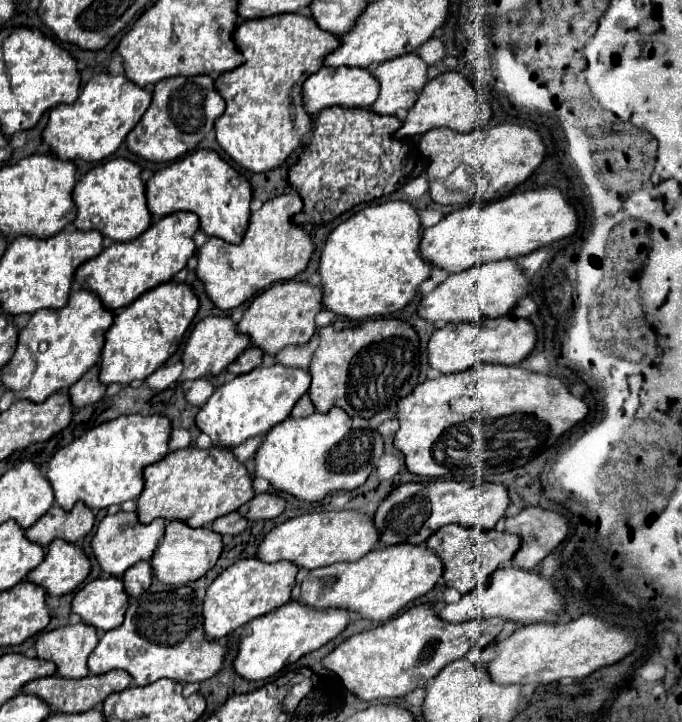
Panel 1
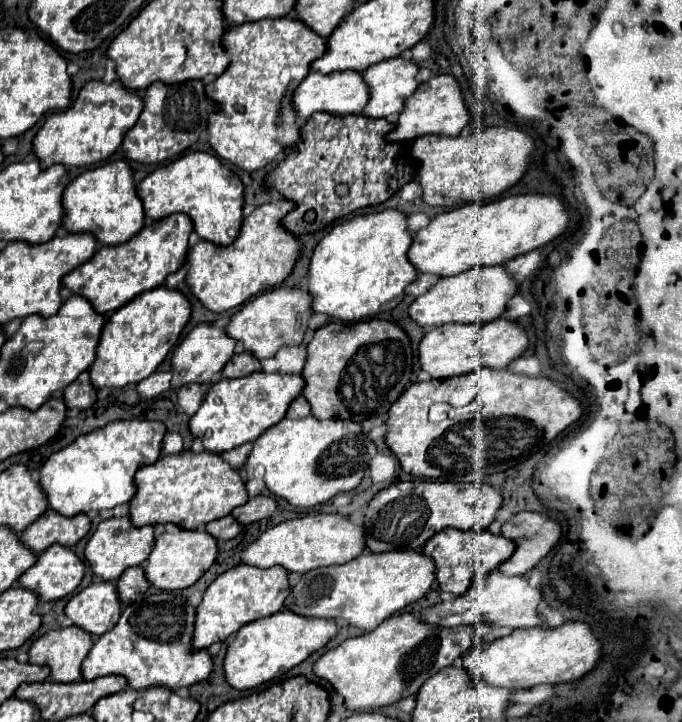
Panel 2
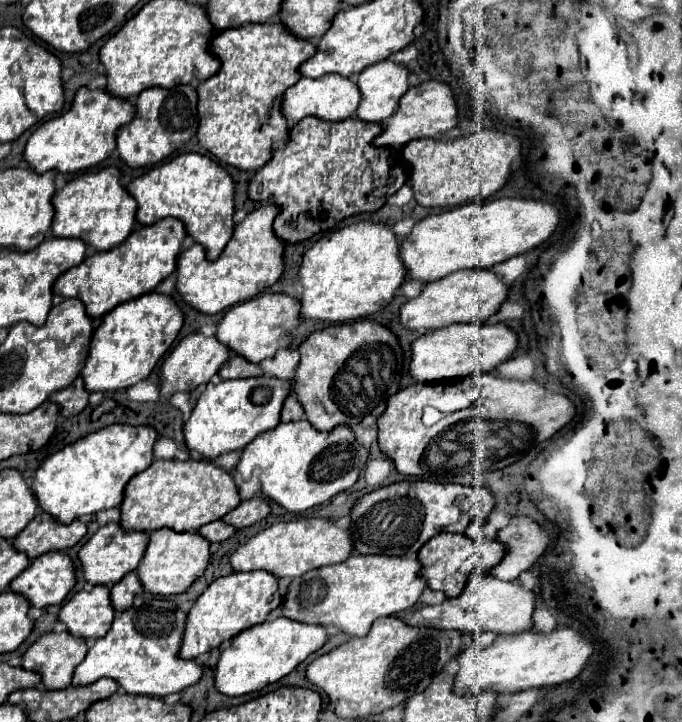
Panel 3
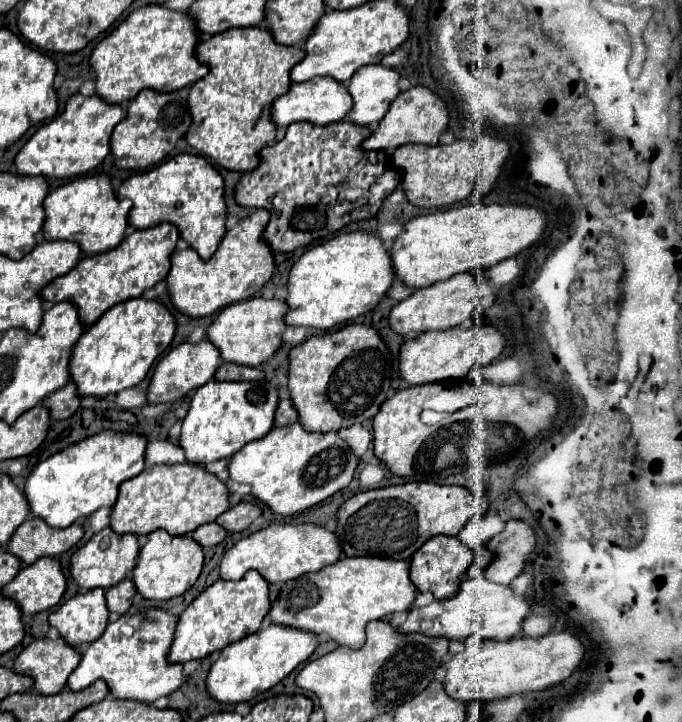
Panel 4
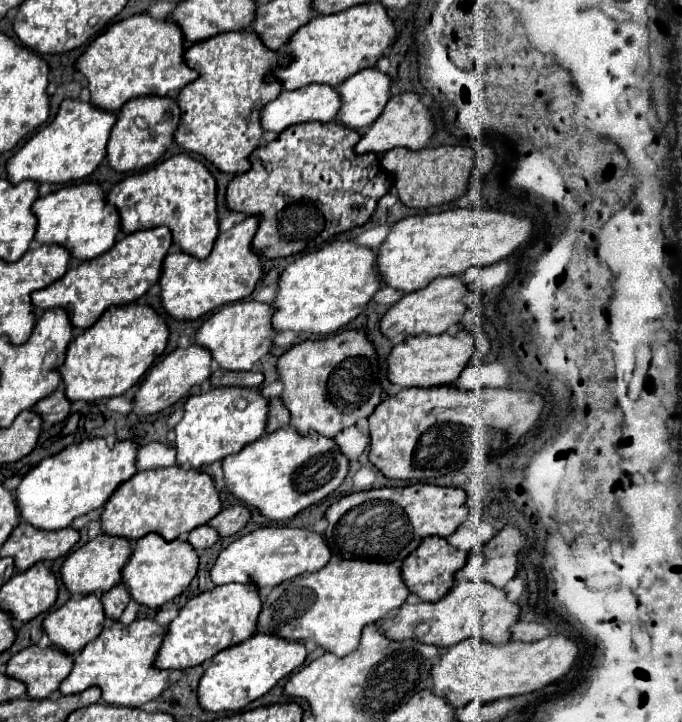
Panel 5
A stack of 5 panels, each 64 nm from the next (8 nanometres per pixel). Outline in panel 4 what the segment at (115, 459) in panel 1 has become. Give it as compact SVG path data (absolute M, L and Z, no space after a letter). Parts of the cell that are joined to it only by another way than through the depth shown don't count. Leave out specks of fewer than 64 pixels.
M104 430L100 434L88 436L80 442L64 448L62 452L52 454L44 462L40 462L26 480L24 492L30 502L30 512L34 516L44 518L48 522L48 526L52 526L52 528L66 528L72 522L76 522L78 518L90 516L92 512L96 512L102 506L112 508L118 500L120 484L134 478L136 474L140 474L144 470L144 446L148 446L148 436L144 436L144 434Z

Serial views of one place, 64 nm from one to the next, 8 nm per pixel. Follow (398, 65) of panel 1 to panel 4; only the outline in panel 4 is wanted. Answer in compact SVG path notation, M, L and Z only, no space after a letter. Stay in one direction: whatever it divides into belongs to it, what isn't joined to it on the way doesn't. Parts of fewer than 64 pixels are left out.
M384 64L360 68L348 82L354 106L348 118L356 124L376 126L388 112L392 100L400 94L400 74Z

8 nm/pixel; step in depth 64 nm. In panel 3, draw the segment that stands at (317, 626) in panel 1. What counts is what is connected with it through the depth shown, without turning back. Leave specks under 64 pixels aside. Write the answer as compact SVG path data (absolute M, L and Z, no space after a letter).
M278 616L270 622L262 622L252 628L246 628L244 632L234 636L228 642L228 646L222 650L214 672L216 688L228 696L258 692L264 686L290 674L312 652L320 650L326 640L328 640L328 632L324 626L300 624L298 620L286 620L286 616Z

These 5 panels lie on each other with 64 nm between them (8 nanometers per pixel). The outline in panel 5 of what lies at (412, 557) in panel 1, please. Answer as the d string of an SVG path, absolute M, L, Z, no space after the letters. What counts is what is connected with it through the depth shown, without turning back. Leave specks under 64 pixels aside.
M334 556L322 570L312 574L302 574L294 580L286 580L272 588L272 592L264 598L264 608L258 618L260 632L272 632L288 640L310 642L316 640L326 652L336 656L346 656L360 646L360 632L366 624L382 620L386 614L400 610L410 592L404 580L400 578L400 566L394 562L370 562L370 560L344 560Z

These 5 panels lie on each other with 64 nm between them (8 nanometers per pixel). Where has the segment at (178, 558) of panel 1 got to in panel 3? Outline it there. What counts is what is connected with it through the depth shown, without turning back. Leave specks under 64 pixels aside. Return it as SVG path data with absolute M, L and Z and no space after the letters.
M160 528L150 534L150 544L138 566L138 576L142 586L152 594L180 594L186 592L196 578L204 574L210 564L210 542L198 532L174 532L172 528Z

